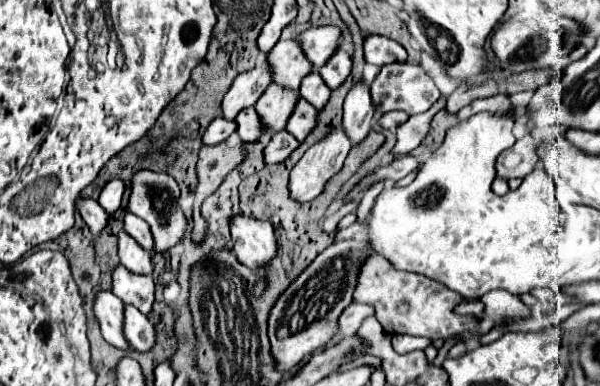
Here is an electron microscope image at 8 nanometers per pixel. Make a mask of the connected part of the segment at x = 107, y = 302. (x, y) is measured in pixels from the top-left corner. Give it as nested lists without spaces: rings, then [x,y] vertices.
[[[99,291],[93,299],[93,313],[95,319],[99,321],[101,335],[115,347],[129,351],[129,345],[123,337],[123,301],[115,297],[111,291]]]

